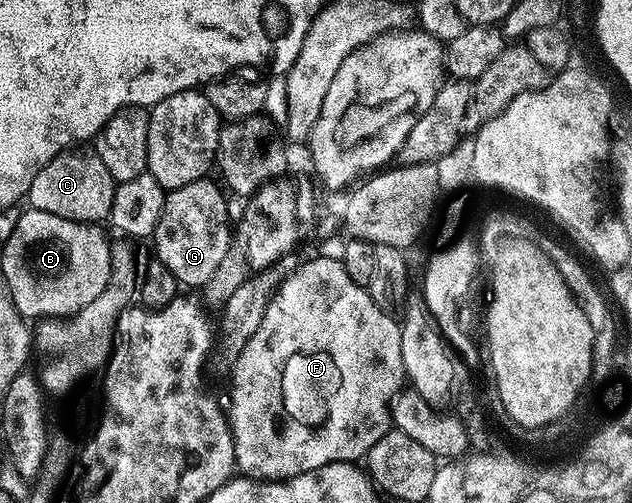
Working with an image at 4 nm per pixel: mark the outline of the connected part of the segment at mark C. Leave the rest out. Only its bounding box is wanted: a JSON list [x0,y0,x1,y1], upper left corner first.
[28,151,115,224]

